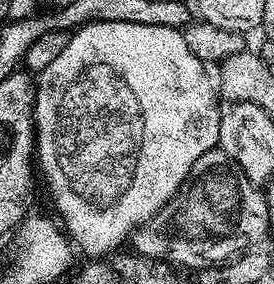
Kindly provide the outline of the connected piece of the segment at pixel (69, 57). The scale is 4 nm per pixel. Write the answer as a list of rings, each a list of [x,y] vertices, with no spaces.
[[[105,21],[103,23],[87,23],[83,27],[76,28],[66,38],[65,48],[59,53],[59,57],[55,57],[51,61],[51,65],[47,65],[45,71],[40,72],[39,78],[35,83],[35,102],[33,104],[33,118],[35,120],[35,159],[39,164],[39,171],[45,174],[45,179],[49,182],[49,191],[53,194],[53,203],[57,206],[57,211],[61,214],[60,222],[63,224],[64,230],[67,232],[68,238],[72,240],[78,248],[82,247],[83,250],[89,254],[89,257],[108,257],[118,250],[117,247],[121,242],[128,240],[133,232],[141,227],[145,222],[150,219],[155,212],[163,205],[167,205],[167,201],[175,192],[185,184],[185,179],[191,173],[191,165],[195,165],[195,161],[199,161],[199,157],[203,157],[203,153],[214,150],[218,146],[217,138],[219,137],[219,121],[221,120],[222,104],[219,102],[219,91],[213,83],[209,80],[206,64],[199,61],[199,57],[195,57],[195,53],[191,53],[191,49],[187,49],[187,41],[184,34],[178,28],[164,27],[163,25],[131,25],[125,21]]]

